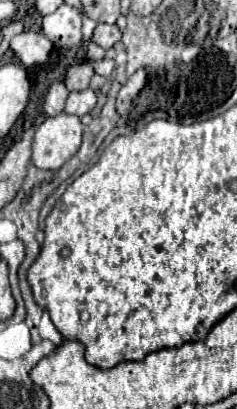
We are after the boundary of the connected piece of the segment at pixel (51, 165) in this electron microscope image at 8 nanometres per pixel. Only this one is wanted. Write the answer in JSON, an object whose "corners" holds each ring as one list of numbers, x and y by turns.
{"corners":[[60,113,46,119,34,137,32,163,38,169,60,169,76,155,82,141,82,123,76,115]]}

